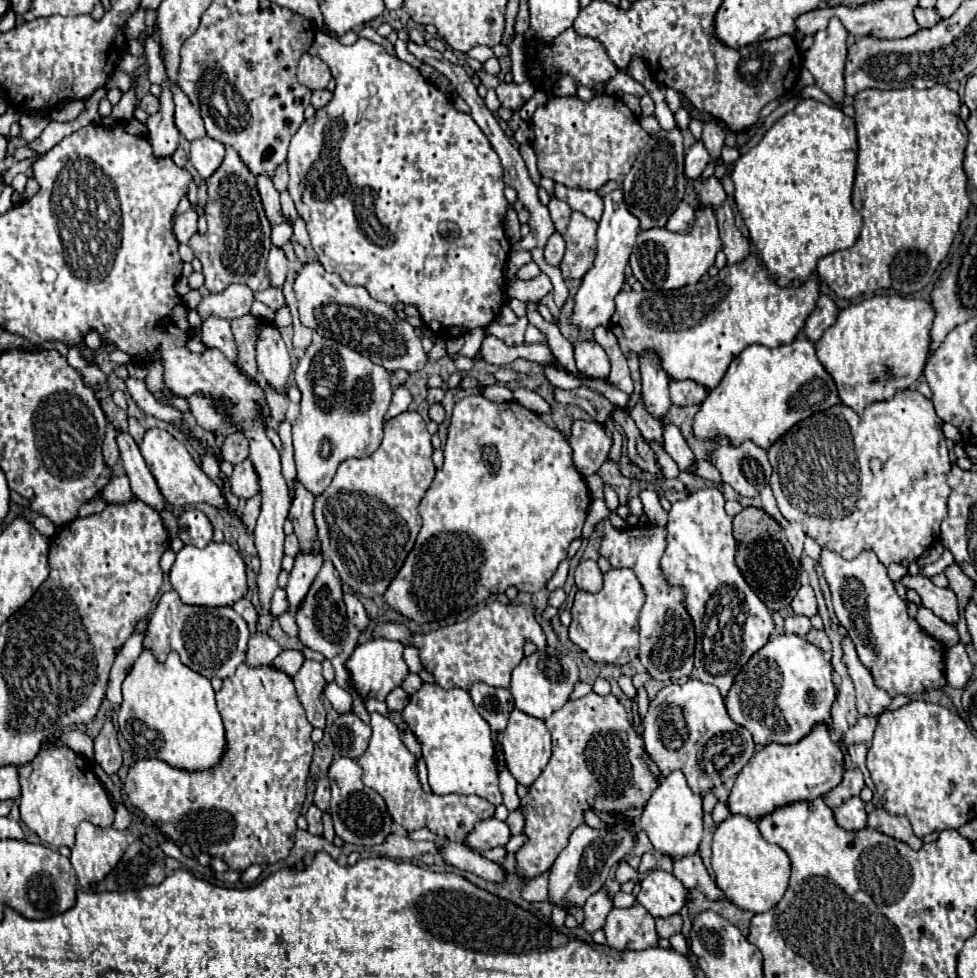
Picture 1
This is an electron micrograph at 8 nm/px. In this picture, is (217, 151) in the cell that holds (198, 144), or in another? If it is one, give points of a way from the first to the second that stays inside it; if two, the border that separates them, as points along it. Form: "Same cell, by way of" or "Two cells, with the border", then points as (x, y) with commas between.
Same cell, by way of (206, 152)

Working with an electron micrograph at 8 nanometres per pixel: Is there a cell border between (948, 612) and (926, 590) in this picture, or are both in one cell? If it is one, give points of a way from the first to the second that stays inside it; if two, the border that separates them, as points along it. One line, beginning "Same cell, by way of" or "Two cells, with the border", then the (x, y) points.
Same cell, by way of (942, 602)

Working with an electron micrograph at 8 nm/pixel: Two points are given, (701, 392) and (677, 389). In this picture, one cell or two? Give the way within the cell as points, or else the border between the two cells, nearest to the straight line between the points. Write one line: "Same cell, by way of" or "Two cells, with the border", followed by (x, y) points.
Same cell, by way of (693, 389), (685, 385)

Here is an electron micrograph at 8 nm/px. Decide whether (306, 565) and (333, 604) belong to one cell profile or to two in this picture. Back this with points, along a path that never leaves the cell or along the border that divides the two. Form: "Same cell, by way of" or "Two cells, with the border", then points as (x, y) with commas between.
Two cells, with the border (293, 613), (296, 611), (296, 608), (299, 608), (300, 602), (307, 595), (308, 588), (311, 587), (315, 577), (319, 574), (324, 558)

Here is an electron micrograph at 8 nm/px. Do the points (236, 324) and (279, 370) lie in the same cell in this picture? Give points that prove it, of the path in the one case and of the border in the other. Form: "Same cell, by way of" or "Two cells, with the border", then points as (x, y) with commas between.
Two cells, with the border (258, 372), (255, 353), (255, 343), (256, 336), (259, 334), (259, 329), (261, 328), (262, 322)

